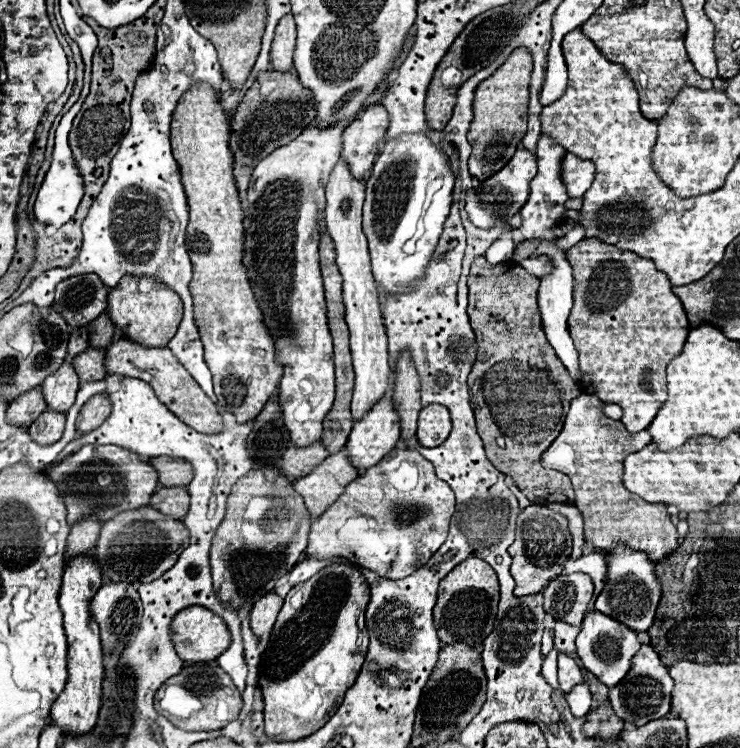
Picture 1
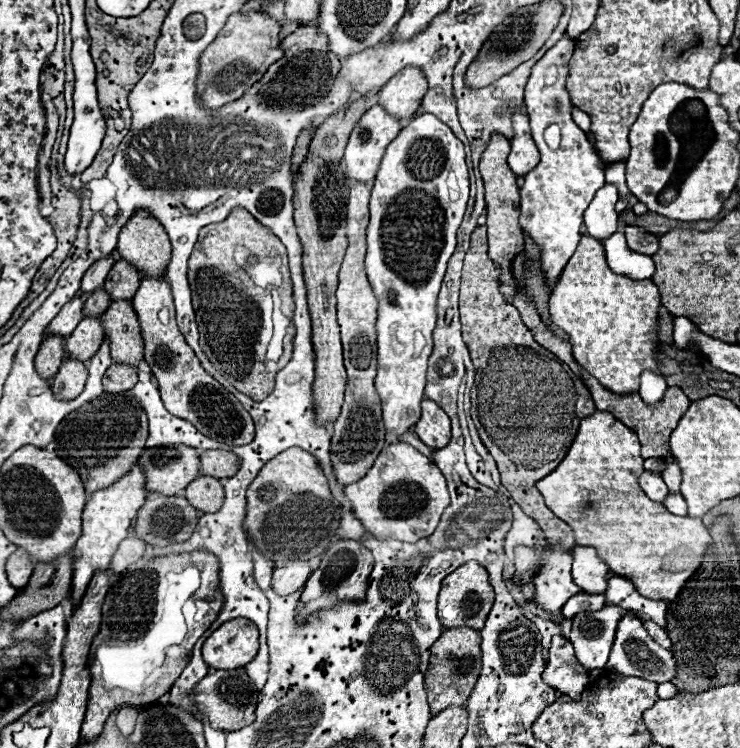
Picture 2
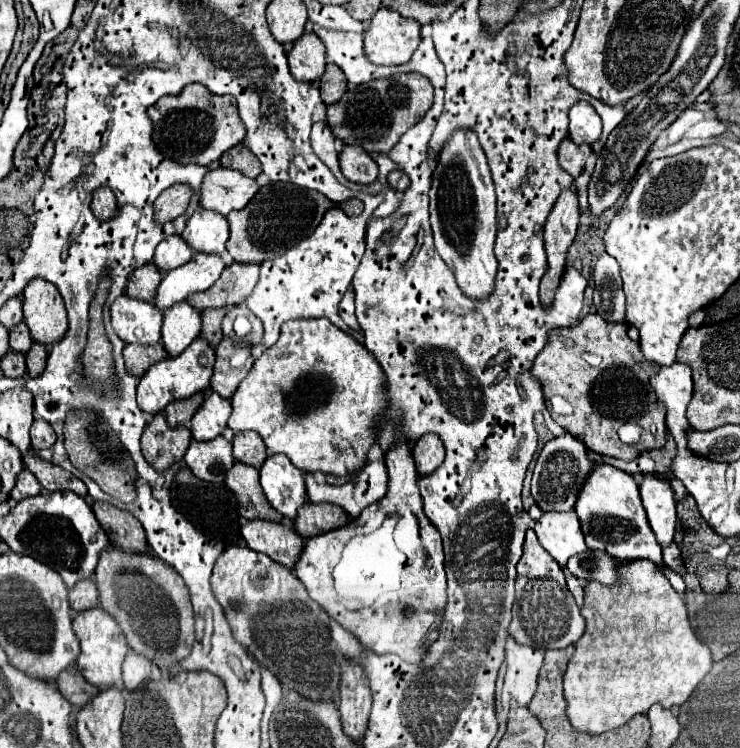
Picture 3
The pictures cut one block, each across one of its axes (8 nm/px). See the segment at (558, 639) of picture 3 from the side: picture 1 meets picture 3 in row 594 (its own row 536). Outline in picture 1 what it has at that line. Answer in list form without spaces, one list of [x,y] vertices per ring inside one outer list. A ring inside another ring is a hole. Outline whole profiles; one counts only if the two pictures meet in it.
[[[528,506],[518,516],[516,540],[508,552],[512,556],[510,574],[516,580],[514,596],[538,594],[552,578],[560,576],[564,562],[572,554],[572,534],[568,530],[568,520],[548,506]]]

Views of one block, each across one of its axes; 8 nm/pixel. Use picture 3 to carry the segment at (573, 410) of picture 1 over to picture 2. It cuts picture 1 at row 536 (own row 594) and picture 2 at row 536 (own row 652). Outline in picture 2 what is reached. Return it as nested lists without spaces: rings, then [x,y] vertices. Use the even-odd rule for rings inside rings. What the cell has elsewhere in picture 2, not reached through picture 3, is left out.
[[[594,412],[590,418],[584,418],[584,420],[580,422],[576,440],[572,442],[572,446],[570,446],[566,458],[560,462],[560,466],[558,466],[552,474],[548,474],[546,478],[542,478],[542,480],[536,484],[536,488],[542,492],[546,506],[548,506],[560,520],[564,520],[566,524],[572,526],[574,538],[576,538],[576,544],[578,544],[578,546],[592,546],[592,548],[596,548],[596,550],[598,550],[598,552],[596,552],[598,558],[604,560],[604,562],[610,566],[610,570],[612,570],[614,574],[626,576],[628,580],[632,580],[634,586],[638,588],[638,592],[640,592],[642,596],[652,598],[652,600],[666,600],[666,602],[672,602],[672,598],[676,598],[676,594],[686,586],[686,580],[692,578],[692,576],[696,574],[696,570],[702,566],[704,554],[708,552],[708,548],[710,548],[710,544],[712,544],[712,536],[708,534],[708,528],[702,524],[700,518],[690,518],[690,516],[680,518],[680,516],[674,516],[674,514],[670,514],[662,504],[652,502],[652,500],[640,490],[638,478],[640,478],[640,474],[644,472],[644,466],[642,466],[642,464],[644,464],[644,458],[640,456],[638,436],[636,436],[630,428],[626,428],[620,420],[616,420],[612,414],[608,414],[608,412]]]

